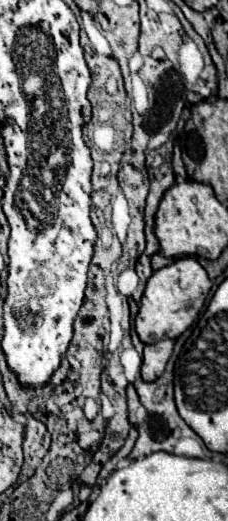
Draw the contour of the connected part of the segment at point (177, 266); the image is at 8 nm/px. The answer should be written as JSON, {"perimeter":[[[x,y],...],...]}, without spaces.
{"perimeter":[[[177,259],[167,267],[155,271],[145,287],[145,293],[139,301],[139,315],[135,317],[135,331],[145,345],[153,345],[161,339],[177,339],[199,315],[209,295],[211,281],[205,269],[193,259]]]}

